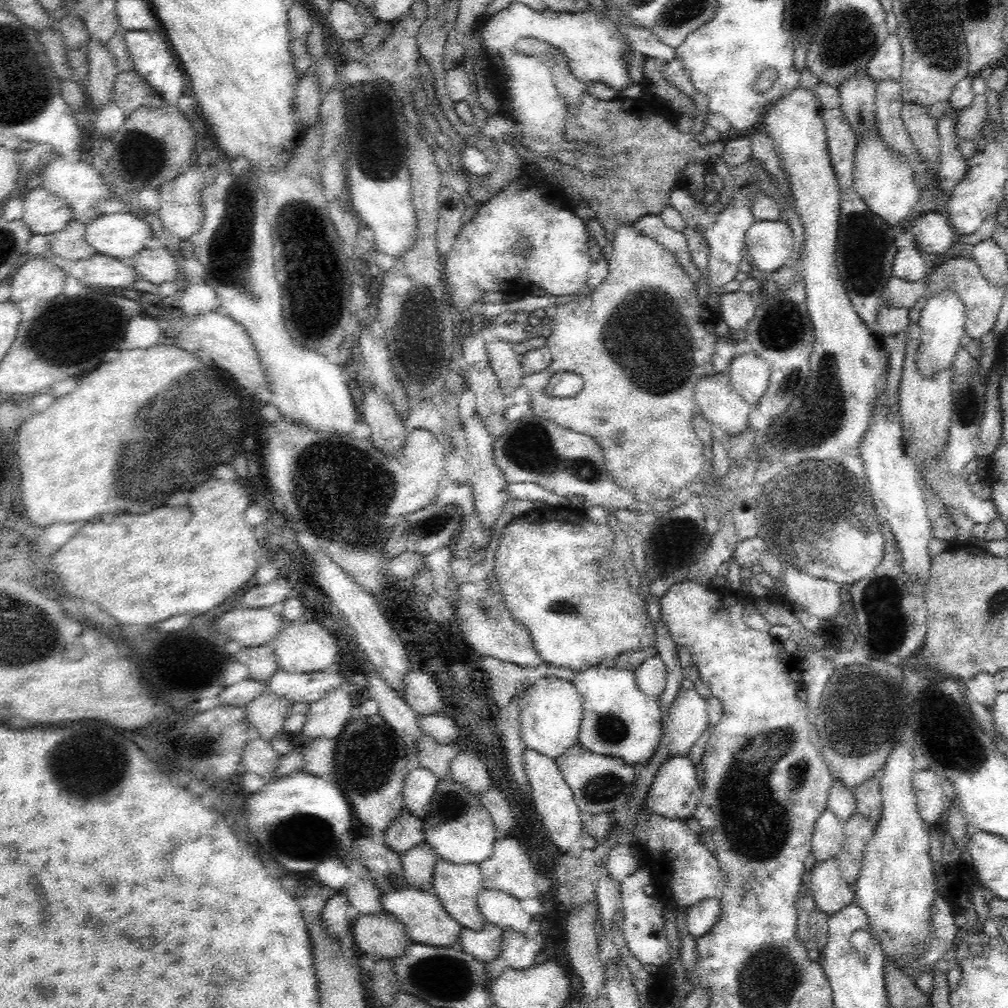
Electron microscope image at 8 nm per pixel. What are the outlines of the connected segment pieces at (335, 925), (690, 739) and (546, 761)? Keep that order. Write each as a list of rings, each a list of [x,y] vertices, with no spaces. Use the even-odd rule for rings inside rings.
[[[338,890],[338,894],[334,894],[328,902],[326,908],[322,910],[322,926],[326,928],[326,932],[330,936],[342,938],[344,934],[352,932],[354,922],[346,920],[346,908],[350,906],[348,894],[344,890]]]
[[[680,690],[678,698],[670,706],[668,732],[664,734],[668,758],[688,758],[698,738],[710,730],[708,704],[696,690]]]
[[[534,750],[524,752],[524,770],[526,770],[528,782],[532,786],[534,806],[538,810],[552,842],[558,846],[558,850],[570,850],[574,840],[578,840],[580,834],[586,832],[580,808],[574,800],[574,792],[572,792],[570,784],[566,784],[566,780],[564,780],[564,776],[562,776],[554,758],[546,758],[544,754],[538,754]]]

